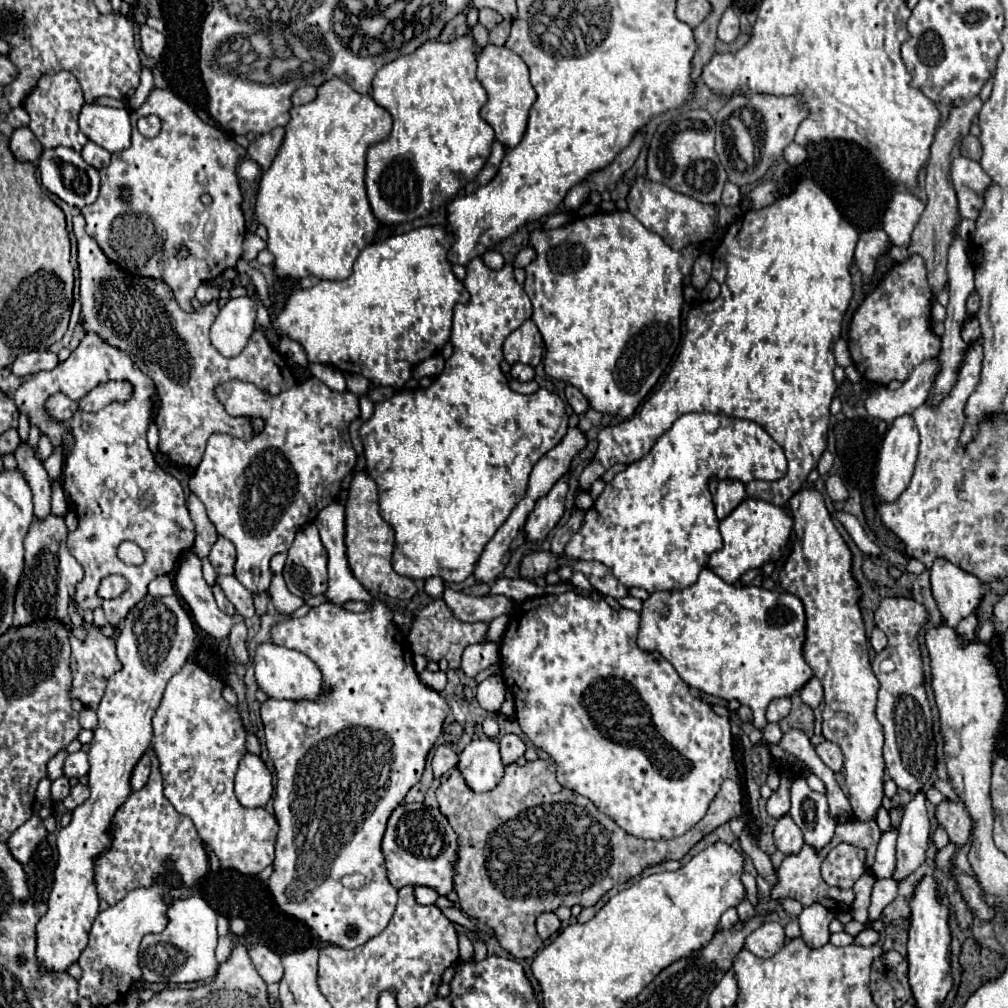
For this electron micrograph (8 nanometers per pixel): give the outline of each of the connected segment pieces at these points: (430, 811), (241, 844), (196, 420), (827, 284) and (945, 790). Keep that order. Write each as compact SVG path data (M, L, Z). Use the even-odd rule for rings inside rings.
M422 802L398 806L388 820L382 852L386 858L388 880L396 890L402 886L428 886L436 890L438 896L448 896L454 890L458 842L456 832L438 808L424 806Z
M194 662L184 664L184 668L170 678L162 702L154 714L152 746L160 760L164 796L170 800L170 804L182 816L192 818L198 836L202 838L204 846L218 856L222 868L232 868L246 876L256 876L274 862L274 838L278 832L278 824L276 818L264 808L248 810L234 796L234 774L240 758L246 754L246 728L238 708L230 706L220 692L222 682L218 678L210 676Z
M72 218L74 236L78 240L80 264L80 300L84 330L96 332L104 342L122 348L138 368L156 384L160 410L156 422L160 426L160 450L176 464L196 468L202 460L206 440L212 434L230 434L240 440L252 438L252 428L246 418L232 418L214 396L214 388L224 378L240 378L254 382L268 392L282 392L294 386L294 376L288 362L270 346L264 330L256 328L248 346L234 358L222 356L208 338L210 326L218 316L218 304L212 302L184 314L170 288L152 278L132 278L114 264L104 260L100 246L84 232L84 218Z
M810 178L800 180L792 194L782 196L772 206L748 212L732 222L718 252L714 252L712 278L722 288L720 296L712 302L702 302L700 318L696 318L696 306L690 310L682 350L658 392L652 392L636 416L612 426L610 434L608 428L600 430L596 456L580 474L580 490L588 490L610 466L618 462L632 464L646 456L658 436L662 436L682 414L712 412L752 420L778 440L788 460L788 474L776 482L748 482L748 496L776 506L786 504L790 496L806 484L810 470L826 450L828 408L836 394L836 380L832 374L836 360L832 352L840 338L842 318L852 298L850 266L856 242L856 228L842 218L834 200Z
M938 780L938 782L936 782L936 788L938 788L948 800L952 800L952 802L962 802L962 798L956 794L956 790L952 788L950 782L946 782L946 780Z

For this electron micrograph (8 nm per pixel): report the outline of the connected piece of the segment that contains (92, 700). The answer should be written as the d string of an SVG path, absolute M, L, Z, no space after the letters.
M88 626L88 640L80 642L80 640L72 640L72 672L74 672L74 682L72 682L72 698L80 698L82 704L86 708L96 710L104 690L106 690L106 682L108 678L120 670L120 662L116 658L116 646L112 638L104 638L100 628L96 626Z

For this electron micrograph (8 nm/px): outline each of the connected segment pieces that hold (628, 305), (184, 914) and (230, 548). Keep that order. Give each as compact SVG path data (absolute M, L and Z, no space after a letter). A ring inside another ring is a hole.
M616 210L616 212L594 212L592 216L586 218L578 218L574 222L568 222L566 226L554 228L554 230L546 230L544 226L538 226L536 230L530 232L530 246L536 250L536 258L534 262L530 262L526 266L526 282L524 282L524 290L532 300L534 306L534 314L532 320L538 326L544 344L546 344L546 356L544 356L544 370L548 376L562 380L570 386L580 388L580 392L584 392L584 396L588 396L588 402L592 404L594 410L598 412L610 412L610 414L618 414L624 418L630 418L634 414L634 410L640 406L640 402L648 396L648 392L652 392L652 388L656 386L656 382L660 380L660 376L668 370L668 366L672 364L680 342L682 342L682 304L684 304L684 276L690 274L692 264L698 256L698 246L690 244L684 246L682 250L672 250L658 234L648 232L628 210Z
M190 896L176 900L172 908L168 908L170 922L164 932L160 934L148 934L144 936L140 944L140 966L142 966L142 980L146 982L166 982L166 984L178 984L178 982L198 982L198 980L210 980L216 974L218 962L214 958L218 932L216 932L216 912L206 904L202 896Z
M218 534L218 540L214 542L208 560L214 566L216 574L232 574L234 572L234 562L236 562L234 544L228 538L224 538L222 534Z

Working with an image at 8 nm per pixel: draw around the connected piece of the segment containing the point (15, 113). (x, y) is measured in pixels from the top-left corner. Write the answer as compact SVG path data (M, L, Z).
M18 106L18 108L12 108L12 110L8 112L8 122L10 122L12 128L16 130L16 128L24 128L24 126L28 126L30 118L28 118L26 110L24 110L22 106Z

